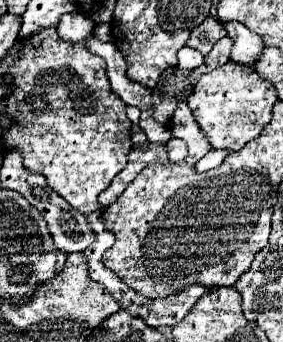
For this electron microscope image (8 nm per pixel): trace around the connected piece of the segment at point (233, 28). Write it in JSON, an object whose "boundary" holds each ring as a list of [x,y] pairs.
{"boundary":[[[235,21],[225,23],[225,29],[227,29],[227,35],[231,39],[235,39],[233,41],[233,49],[231,49],[231,59],[235,63],[243,65],[249,73],[253,73],[255,71],[255,63],[257,63],[257,59],[261,57],[261,53],[265,49],[263,41],[259,39],[259,35],[251,33],[245,25],[235,23]]]}

